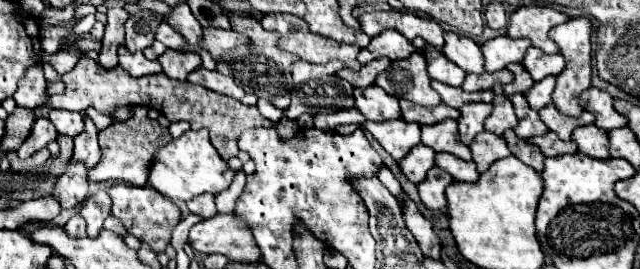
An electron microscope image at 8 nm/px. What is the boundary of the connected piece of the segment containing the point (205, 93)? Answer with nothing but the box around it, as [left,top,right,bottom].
[51,57,273,161]

